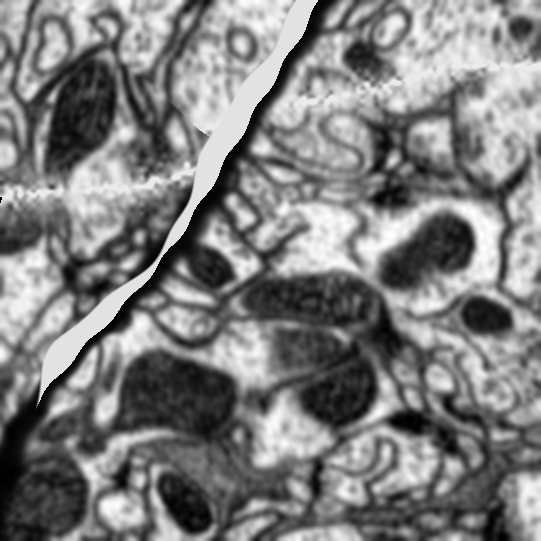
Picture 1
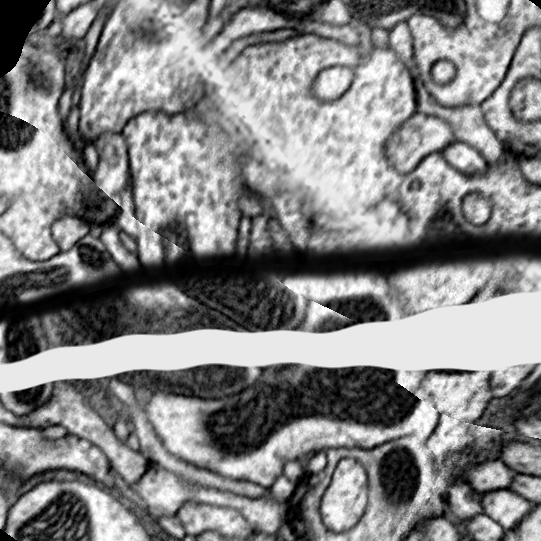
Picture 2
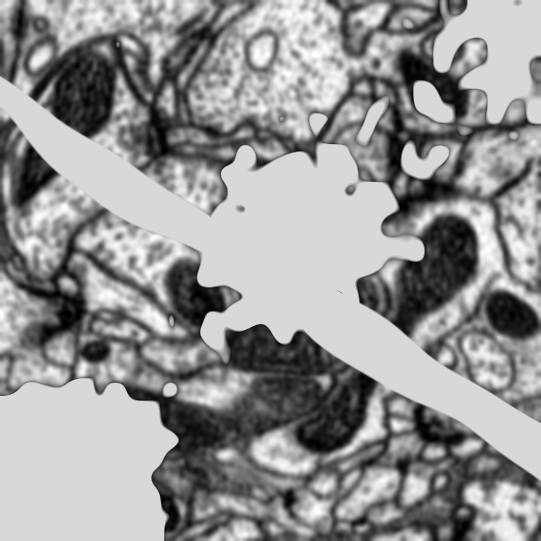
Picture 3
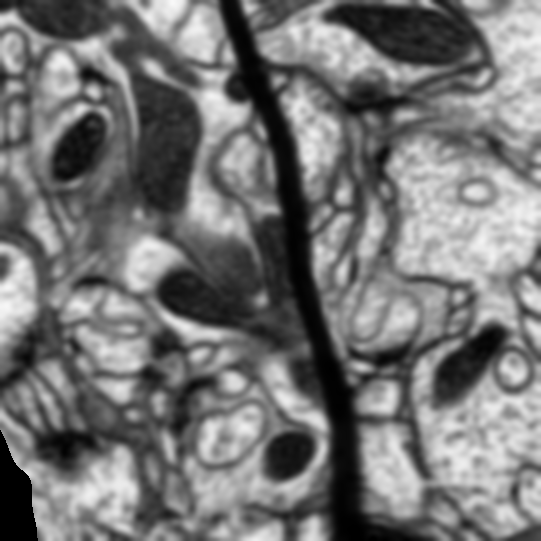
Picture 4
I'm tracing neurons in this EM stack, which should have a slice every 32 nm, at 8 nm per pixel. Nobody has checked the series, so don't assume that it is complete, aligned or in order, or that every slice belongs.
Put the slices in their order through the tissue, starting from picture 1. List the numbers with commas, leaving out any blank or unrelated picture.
1, 4, 3, 2

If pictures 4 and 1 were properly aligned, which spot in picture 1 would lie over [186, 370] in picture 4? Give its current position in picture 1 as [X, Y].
[433, 413]

